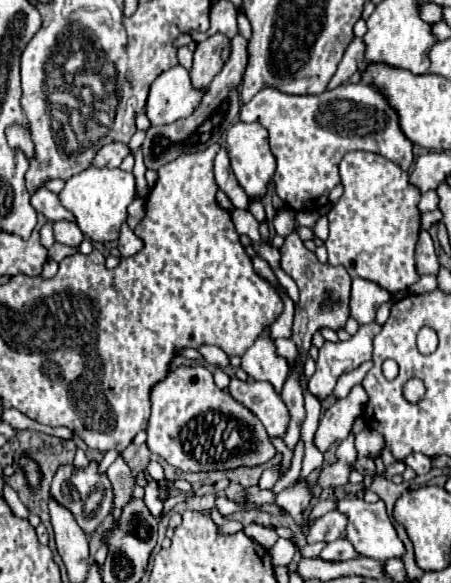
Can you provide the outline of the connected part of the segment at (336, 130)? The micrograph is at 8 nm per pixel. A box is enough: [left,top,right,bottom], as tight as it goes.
[240,82,412,212]

